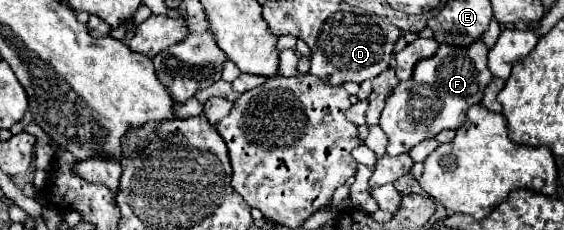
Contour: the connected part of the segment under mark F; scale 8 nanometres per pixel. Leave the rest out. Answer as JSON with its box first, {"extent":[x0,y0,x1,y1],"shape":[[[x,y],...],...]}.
{"extent":[380,39,492,155],"shape":[[[476,39],[468,47],[454,47],[442,43],[436,57],[420,59],[414,67],[412,79],[400,81],[386,99],[386,107],[380,115],[380,127],[388,137],[388,155],[408,153],[424,139],[436,137],[444,129],[460,129],[466,121],[466,111],[484,97],[484,89],[492,81],[492,73],[486,65],[488,47],[482,39]]]}

